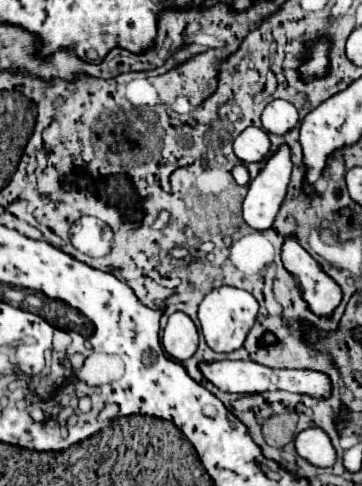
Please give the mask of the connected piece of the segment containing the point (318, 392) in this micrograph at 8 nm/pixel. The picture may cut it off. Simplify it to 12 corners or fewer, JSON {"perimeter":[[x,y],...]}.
{"perimeter":[[257,362],[199,366],[223,392],[287,390],[329,396],[325,374],[273,370]]}

